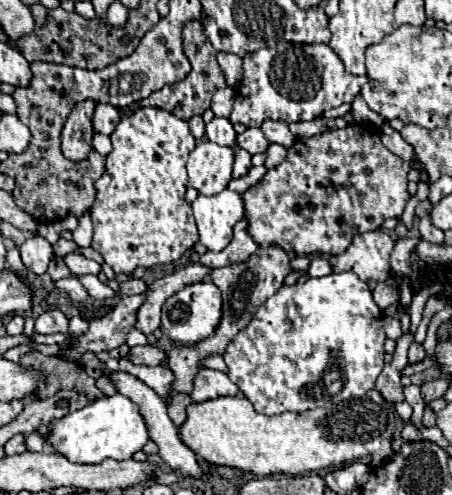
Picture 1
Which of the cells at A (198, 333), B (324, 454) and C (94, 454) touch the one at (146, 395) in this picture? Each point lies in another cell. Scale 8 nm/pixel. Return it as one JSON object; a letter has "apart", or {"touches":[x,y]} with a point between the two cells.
{"A":"apart","B":{"touches":[187,445]},"C":{"touches":[139,412]}}

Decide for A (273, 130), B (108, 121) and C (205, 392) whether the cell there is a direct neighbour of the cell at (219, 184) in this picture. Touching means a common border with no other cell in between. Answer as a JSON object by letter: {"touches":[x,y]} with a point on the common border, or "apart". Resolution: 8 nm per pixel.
{"A":"apart","B":"apart","C":"apart"}

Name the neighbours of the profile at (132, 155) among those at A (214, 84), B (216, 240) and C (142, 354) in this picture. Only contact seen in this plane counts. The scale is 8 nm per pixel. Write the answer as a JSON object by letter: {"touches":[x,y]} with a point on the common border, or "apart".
{"A":{"touches":[166,110]},"B":{"touches":[195,222]},"C":"apart"}

